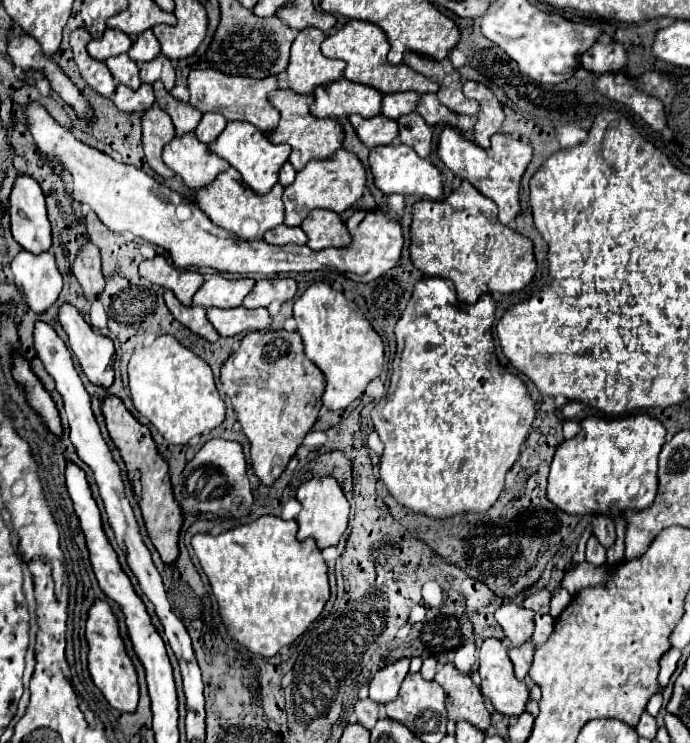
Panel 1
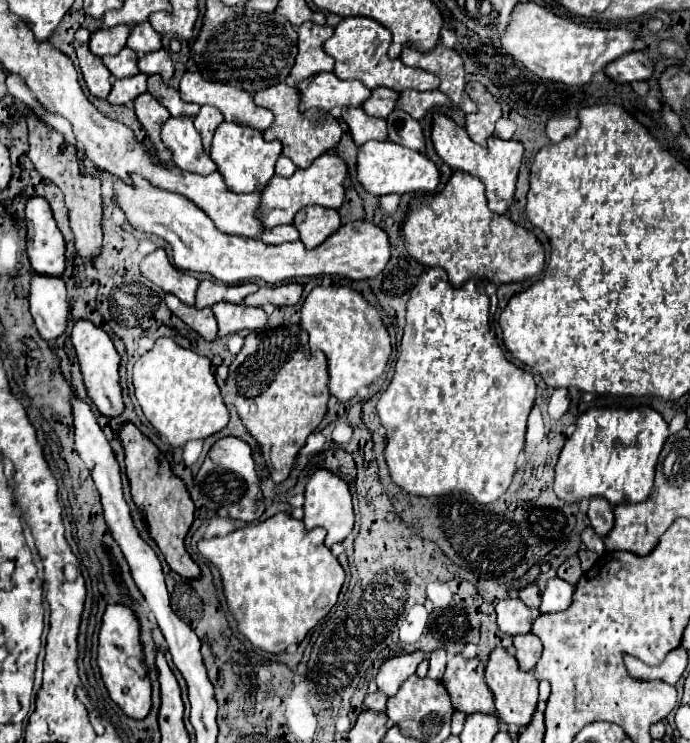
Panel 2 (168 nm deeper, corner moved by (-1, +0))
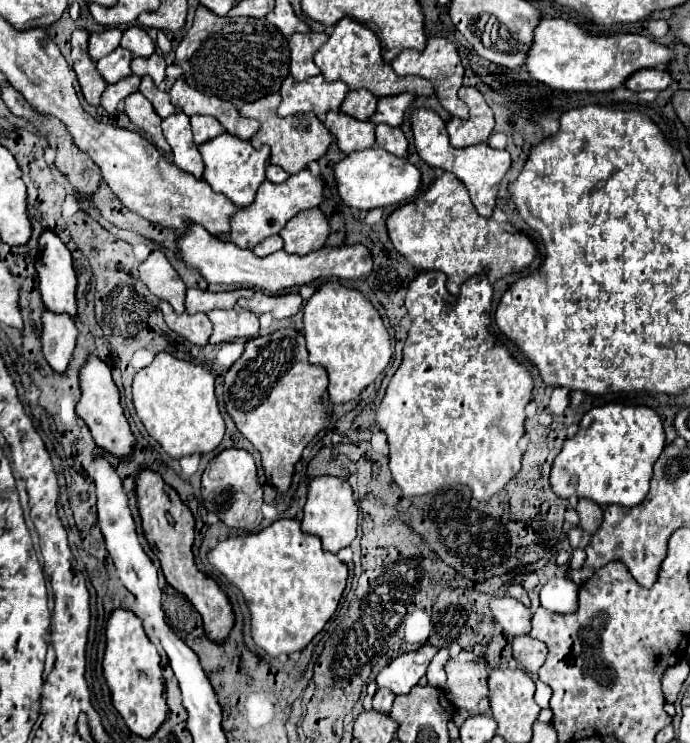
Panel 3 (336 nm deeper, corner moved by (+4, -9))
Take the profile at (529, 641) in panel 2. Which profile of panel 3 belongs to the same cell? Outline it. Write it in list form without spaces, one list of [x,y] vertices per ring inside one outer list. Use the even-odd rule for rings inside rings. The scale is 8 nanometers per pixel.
[[[517,636],[515,638],[515,642],[513,642],[513,658],[531,676],[535,676],[537,670],[543,666],[545,656],[547,656],[547,646],[541,640],[535,640],[531,636]]]

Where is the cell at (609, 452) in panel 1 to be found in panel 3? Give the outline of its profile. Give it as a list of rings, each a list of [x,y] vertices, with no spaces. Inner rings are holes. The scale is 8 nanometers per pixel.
[[[605,404],[587,412],[581,420],[579,432],[565,440],[563,450],[553,462],[551,468],[551,488],[557,496],[569,498],[575,494],[577,498],[589,498],[599,506],[619,504],[619,506],[637,506],[649,492],[649,482],[653,478],[653,464],[665,446],[665,430],[655,410],[647,406],[623,406],[623,404]]]

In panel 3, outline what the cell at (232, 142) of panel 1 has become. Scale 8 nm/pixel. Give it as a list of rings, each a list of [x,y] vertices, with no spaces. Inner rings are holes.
[[[219,134],[203,144],[199,144],[199,152],[205,162],[203,180],[215,190],[225,194],[237,208],[249,206],[255,200],[257,188],[265,180],[265,168],[267,168],[267,156],[269,148],[263,146],[261,150],[255,150],[249,142],[239,140],[233,134]]]

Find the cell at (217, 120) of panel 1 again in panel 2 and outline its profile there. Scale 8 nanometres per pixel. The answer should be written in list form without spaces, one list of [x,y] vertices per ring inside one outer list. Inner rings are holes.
[[[204,105],[200,109],[200,113],[194,117],[194,127],[196,131],[202,135],[203,148],[206,153],[211,149],[212,135],[216,131],[216,127],[224,121],[222,113],[216,109],[216,107],[210,107],[210,105]]]

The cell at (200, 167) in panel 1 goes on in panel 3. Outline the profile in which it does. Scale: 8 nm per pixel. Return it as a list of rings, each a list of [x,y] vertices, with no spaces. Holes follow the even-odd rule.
[[[183,112],[171,114],[169,118],[165,118],[161,122],[161,128],[163,128],[163,136],[167,138],[167,142],[173,150],[173,162],[179,168],[191,172],[195,178],[201,178],[203,160],[197,150],[197,144],[193,142],[193,136],[191,136],[189,116]]]

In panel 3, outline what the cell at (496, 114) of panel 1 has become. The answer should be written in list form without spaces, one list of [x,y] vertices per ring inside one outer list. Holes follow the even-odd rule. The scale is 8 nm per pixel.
[[[463,86],[459,90],[459,98],[469,106],[469,118],[467,120],[451,118],[447,122],[451,146],[465,148],[465,146],[487,142],[495,120],[493,120],[493,112],[487,106],[485,98],[481,96],[477,88],[471,88],[471,86]]]

